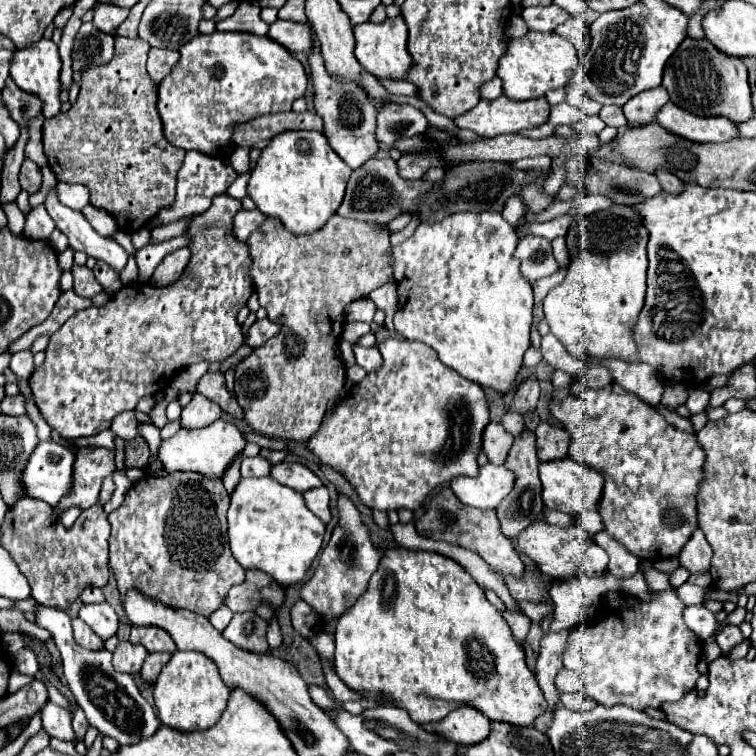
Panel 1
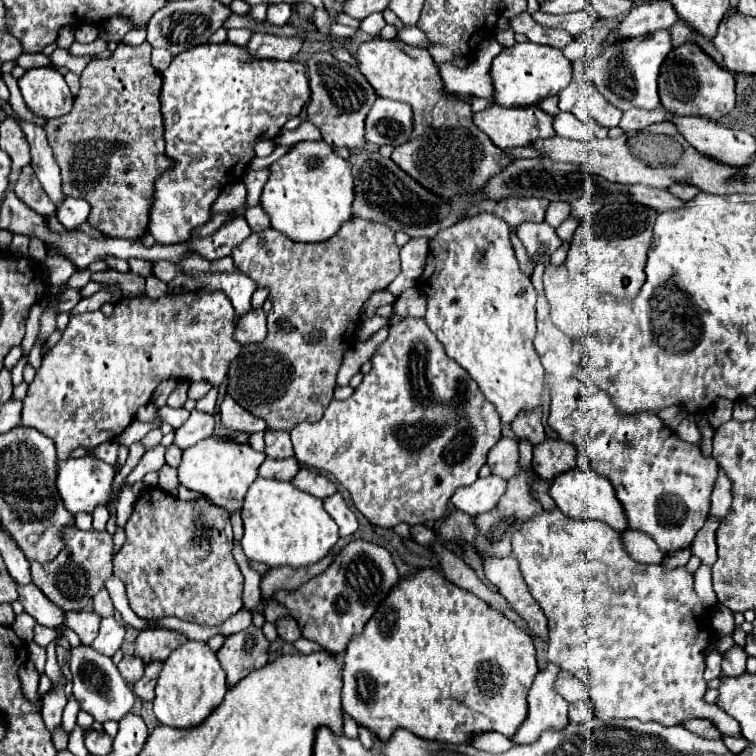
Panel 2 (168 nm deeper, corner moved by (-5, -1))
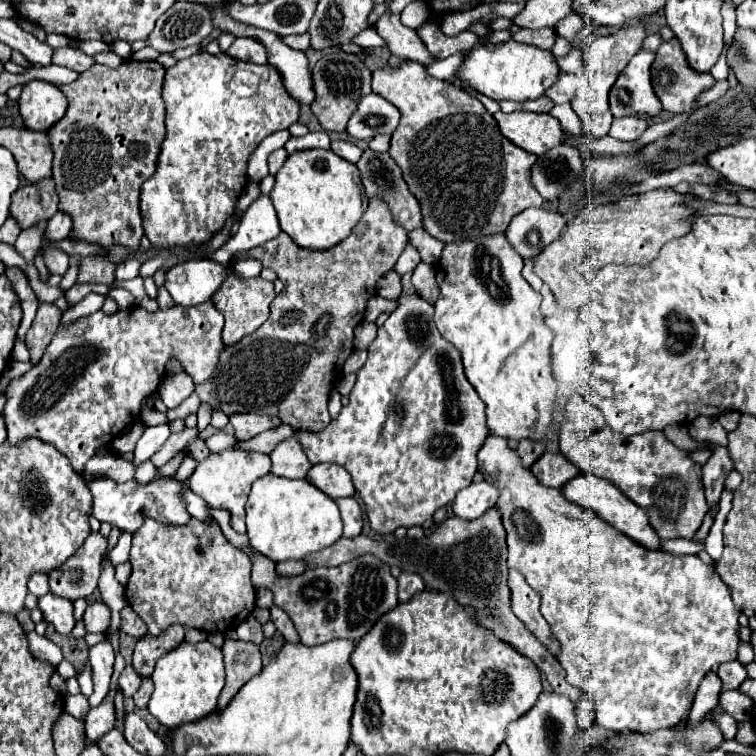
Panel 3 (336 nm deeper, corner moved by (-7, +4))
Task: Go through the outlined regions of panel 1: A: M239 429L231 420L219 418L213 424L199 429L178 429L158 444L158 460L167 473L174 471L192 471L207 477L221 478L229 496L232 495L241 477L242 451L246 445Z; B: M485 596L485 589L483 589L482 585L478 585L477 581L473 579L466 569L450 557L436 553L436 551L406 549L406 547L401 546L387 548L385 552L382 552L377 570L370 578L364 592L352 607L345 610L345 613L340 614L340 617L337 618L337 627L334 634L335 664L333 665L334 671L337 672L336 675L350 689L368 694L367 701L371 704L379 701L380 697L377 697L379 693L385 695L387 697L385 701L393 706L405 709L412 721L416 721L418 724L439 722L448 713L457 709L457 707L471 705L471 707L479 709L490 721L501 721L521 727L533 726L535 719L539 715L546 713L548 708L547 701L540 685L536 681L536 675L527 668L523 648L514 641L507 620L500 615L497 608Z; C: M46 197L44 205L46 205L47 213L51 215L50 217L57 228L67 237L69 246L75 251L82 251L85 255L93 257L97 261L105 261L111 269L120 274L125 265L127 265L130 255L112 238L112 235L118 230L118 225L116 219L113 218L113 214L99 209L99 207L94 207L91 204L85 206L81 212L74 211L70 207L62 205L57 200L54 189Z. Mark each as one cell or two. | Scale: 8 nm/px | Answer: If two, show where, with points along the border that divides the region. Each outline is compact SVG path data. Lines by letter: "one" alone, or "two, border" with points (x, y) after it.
A: two, border (241, 454), (239, 453), (231, 461), (221, 477)
B: one
C: two, border (81, 212), (84, 218), (97, 231), (111, 237)

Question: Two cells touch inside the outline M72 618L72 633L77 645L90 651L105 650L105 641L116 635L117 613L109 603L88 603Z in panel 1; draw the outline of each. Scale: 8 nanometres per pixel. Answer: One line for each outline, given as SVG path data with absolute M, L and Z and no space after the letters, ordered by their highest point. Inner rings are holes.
M88 603L83 604L83 607L78 611L78 616L83 620L93 632L101 637L103 641L107 641L113 635L116 635L119 625L117 613L109 603Z
M79 616L72 618L72 633L77 645L90 651L105 650L105 642Z

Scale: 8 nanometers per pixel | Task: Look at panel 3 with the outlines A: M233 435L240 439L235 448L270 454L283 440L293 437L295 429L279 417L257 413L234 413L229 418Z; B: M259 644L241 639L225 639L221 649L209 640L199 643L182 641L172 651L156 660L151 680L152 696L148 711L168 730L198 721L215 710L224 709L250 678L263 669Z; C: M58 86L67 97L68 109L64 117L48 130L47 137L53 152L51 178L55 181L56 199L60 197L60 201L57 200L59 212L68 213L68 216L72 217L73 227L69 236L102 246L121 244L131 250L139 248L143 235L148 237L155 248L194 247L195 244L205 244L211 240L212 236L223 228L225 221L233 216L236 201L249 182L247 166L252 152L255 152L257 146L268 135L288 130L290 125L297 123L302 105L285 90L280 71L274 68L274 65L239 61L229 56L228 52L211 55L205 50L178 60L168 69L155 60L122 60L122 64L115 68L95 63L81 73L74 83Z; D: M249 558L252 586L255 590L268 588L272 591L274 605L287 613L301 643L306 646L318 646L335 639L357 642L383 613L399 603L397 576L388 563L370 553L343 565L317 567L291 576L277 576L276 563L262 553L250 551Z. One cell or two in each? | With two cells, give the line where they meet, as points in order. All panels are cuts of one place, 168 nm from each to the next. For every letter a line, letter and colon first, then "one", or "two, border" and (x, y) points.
A: two, border (282, 423), (261, 432), (240, 441)
B: two, border (221, 649), (224, 666), (224, 685), (218, 695), (217, 709)
C: two, border (166, 69), (161, 90), (165, 134), (154, 171), (141, 185), (139, 194), (145, 234)
D: one

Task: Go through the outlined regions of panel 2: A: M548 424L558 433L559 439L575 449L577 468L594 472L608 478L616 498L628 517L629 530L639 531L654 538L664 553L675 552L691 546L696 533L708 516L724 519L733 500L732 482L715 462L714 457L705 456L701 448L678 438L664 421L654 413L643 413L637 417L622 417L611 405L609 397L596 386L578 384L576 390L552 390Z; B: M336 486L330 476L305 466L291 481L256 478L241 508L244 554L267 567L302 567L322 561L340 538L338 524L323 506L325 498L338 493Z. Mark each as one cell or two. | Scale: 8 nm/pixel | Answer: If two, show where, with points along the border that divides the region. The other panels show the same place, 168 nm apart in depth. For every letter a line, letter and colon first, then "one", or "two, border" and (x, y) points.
A: two, border (719, 467), (711, 489), (709, 514)
B: two, border (291, 480), (298, 488), (315, 495), (322, 501)

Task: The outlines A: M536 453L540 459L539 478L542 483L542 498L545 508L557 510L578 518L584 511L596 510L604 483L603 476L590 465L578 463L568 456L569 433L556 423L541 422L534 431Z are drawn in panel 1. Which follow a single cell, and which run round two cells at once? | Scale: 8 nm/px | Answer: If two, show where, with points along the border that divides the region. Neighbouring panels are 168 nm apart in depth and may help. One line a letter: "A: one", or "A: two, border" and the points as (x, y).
A: two, border (567, 456), (553, 459), (540, 462)

